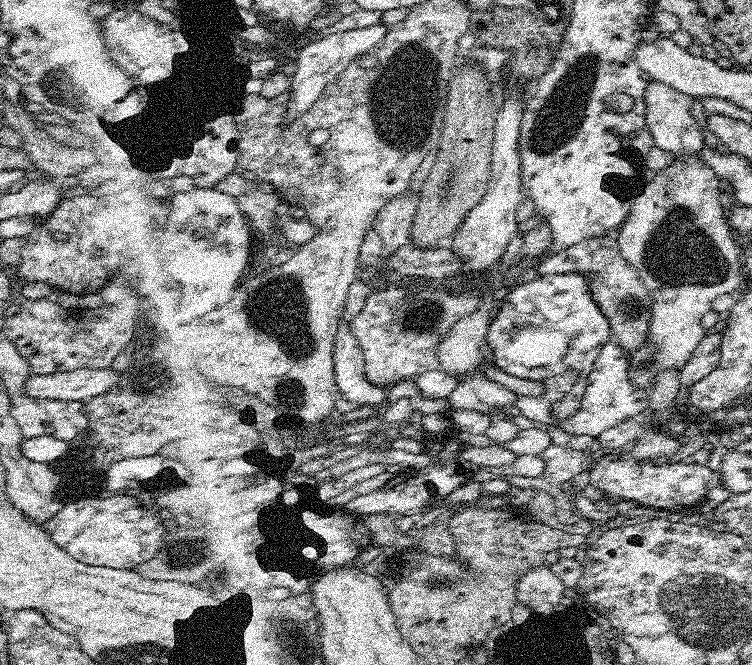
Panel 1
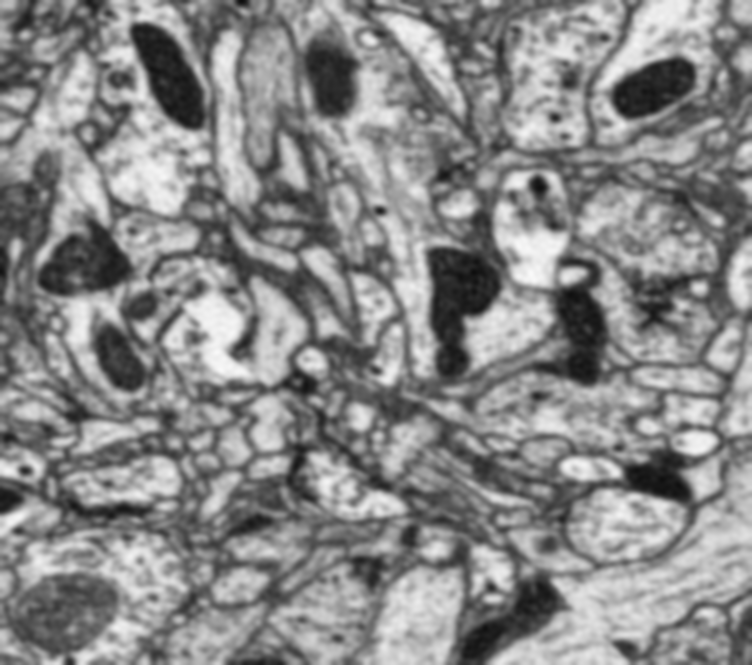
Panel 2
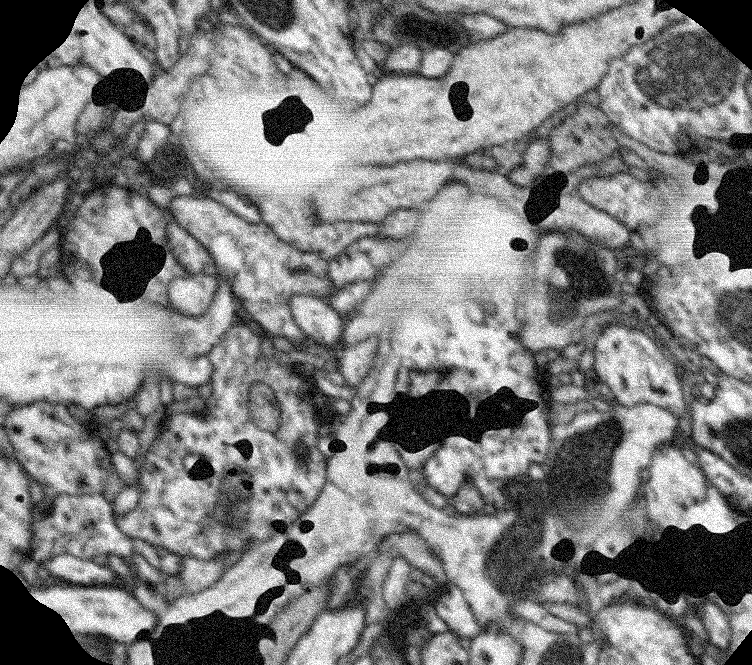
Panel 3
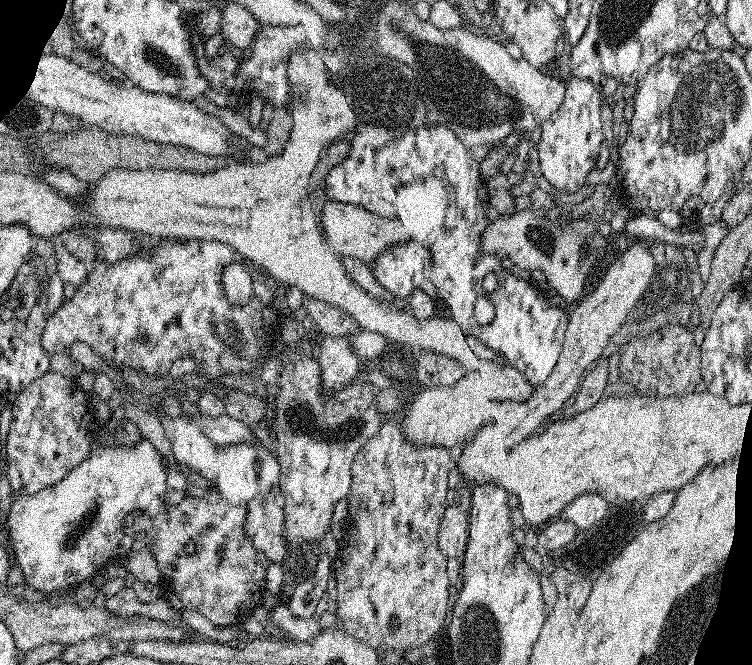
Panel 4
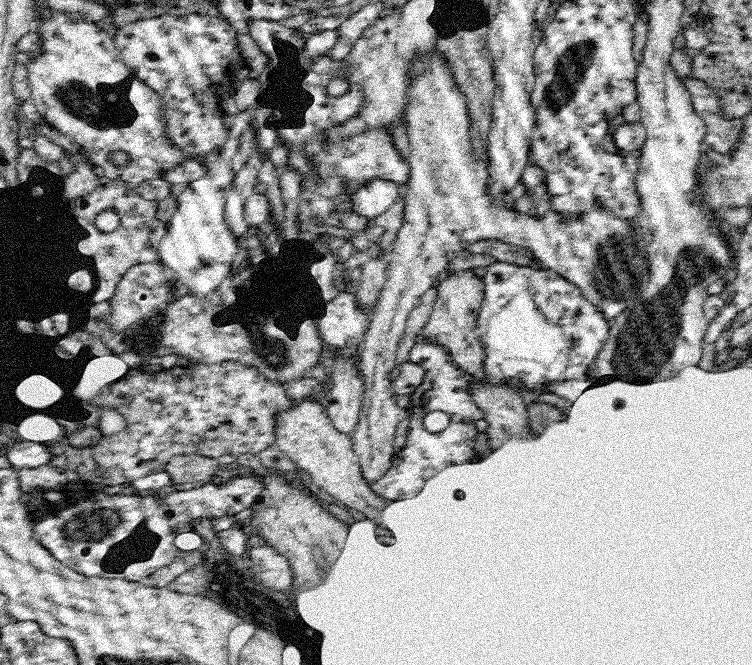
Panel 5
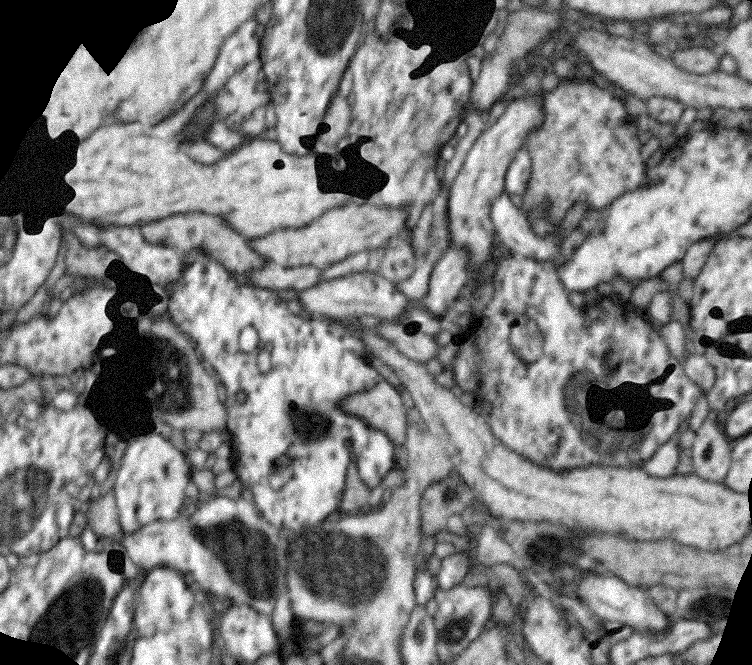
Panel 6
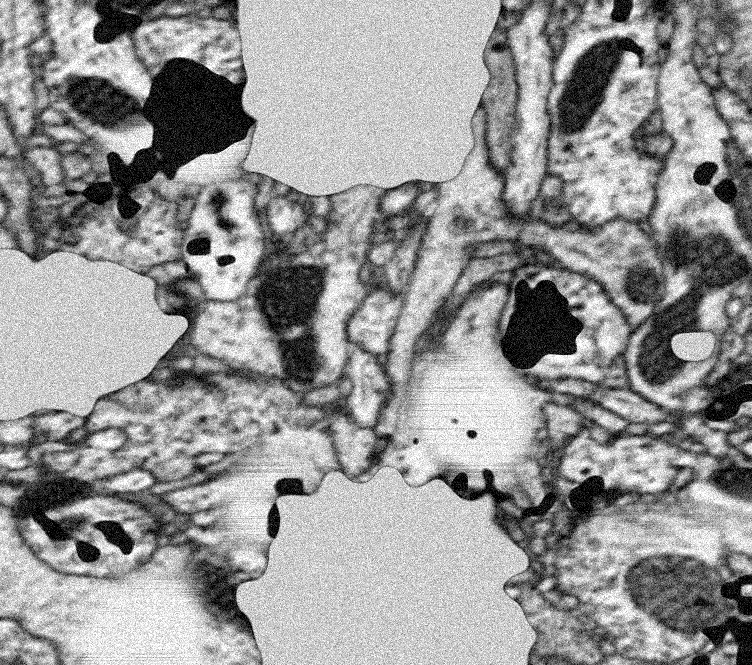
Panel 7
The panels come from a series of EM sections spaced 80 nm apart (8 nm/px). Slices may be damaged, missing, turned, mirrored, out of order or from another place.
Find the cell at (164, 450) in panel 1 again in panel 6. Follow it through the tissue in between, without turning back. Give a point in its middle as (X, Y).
(336, 122)

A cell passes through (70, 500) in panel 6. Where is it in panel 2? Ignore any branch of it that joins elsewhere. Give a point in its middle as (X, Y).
(86, 602)

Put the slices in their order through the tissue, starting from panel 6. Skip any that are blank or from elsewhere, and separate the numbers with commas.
6, 3, 4, 5, 7, 2, 1

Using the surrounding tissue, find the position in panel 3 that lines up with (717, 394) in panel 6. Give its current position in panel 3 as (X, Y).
(115, 540)

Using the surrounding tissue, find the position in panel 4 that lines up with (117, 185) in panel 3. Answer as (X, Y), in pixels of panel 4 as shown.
(248, 609)

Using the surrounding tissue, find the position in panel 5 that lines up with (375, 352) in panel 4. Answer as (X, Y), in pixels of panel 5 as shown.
(344, 348)

